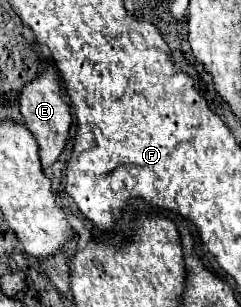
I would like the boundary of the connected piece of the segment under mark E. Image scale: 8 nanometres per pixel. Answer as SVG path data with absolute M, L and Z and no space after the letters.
M48 65L46 71L40 77L36 77L32 83L28 83L22 89L22 95L20 95L20 113L22 113L24 125L30 129L30 133L38 141L40 161L42 161L42 167L46 171L60 157L60 153L62 153L62 149L66 145L66 139L68 139L70 123L72 123L70 107L68 107L68 103L66 103L66 99L62 95L60 75L58 75L58 71L52 65Z

